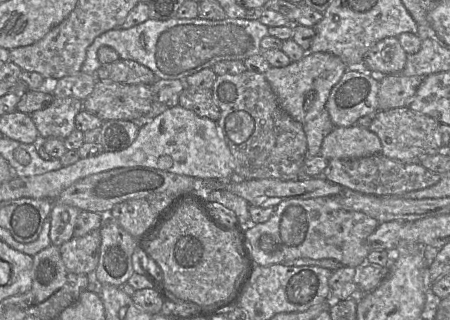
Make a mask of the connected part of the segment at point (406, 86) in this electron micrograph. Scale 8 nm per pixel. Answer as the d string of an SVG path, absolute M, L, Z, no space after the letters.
M391 74L379 77L378 111L409 107L424 77Z

